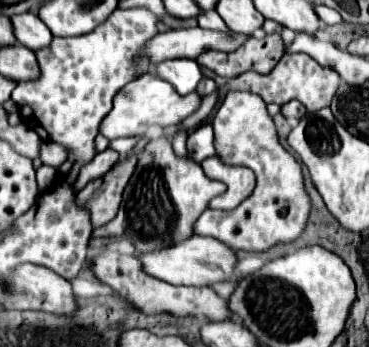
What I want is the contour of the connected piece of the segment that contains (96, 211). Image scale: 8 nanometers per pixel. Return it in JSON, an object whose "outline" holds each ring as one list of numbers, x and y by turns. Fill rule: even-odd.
{"outline":[[121,158,105,176,91,180,77,196,77,202,91,212,93,228,107,224,115,218,121,194,135,170,135,158]]}

